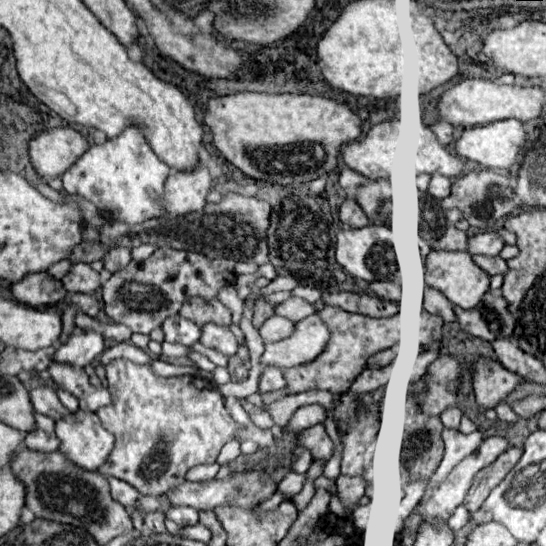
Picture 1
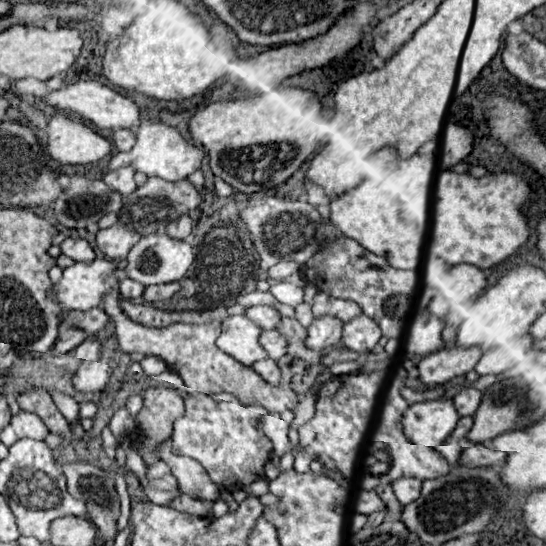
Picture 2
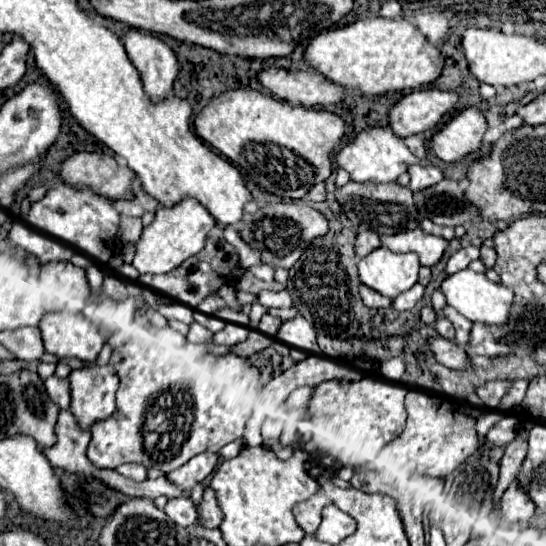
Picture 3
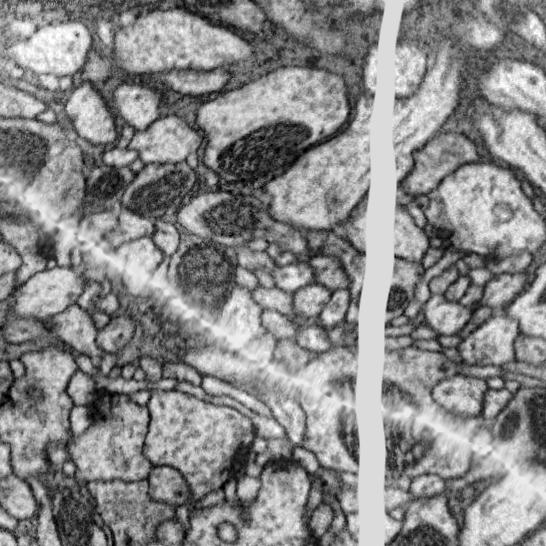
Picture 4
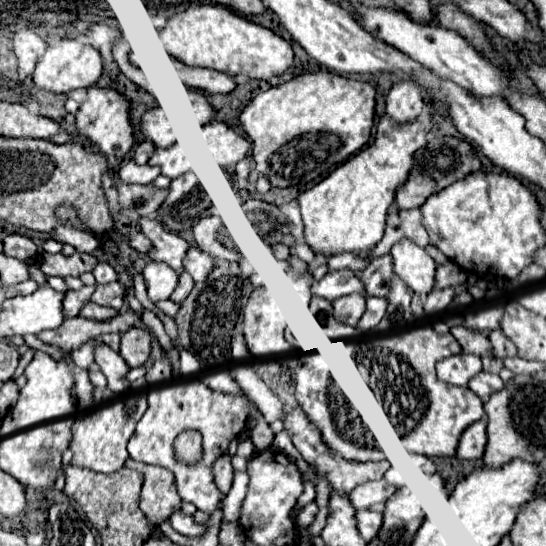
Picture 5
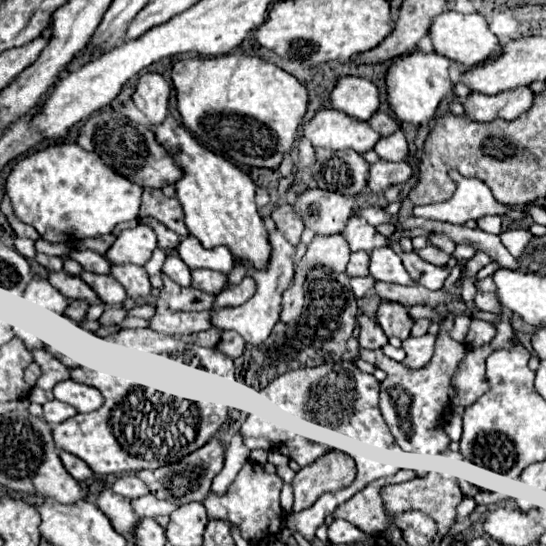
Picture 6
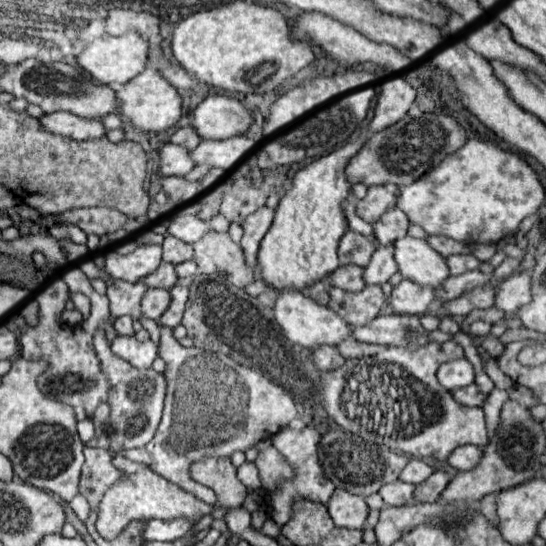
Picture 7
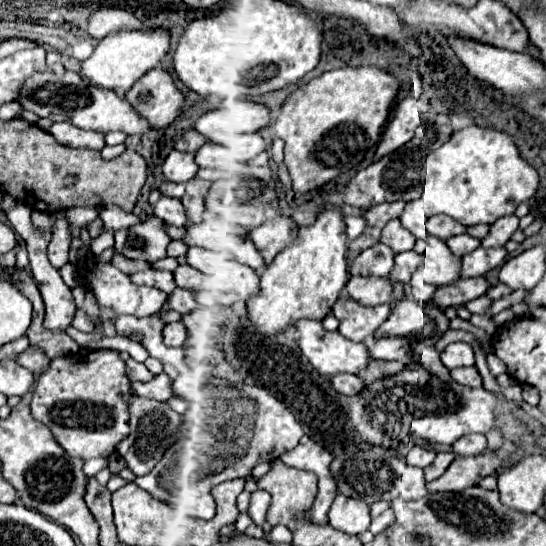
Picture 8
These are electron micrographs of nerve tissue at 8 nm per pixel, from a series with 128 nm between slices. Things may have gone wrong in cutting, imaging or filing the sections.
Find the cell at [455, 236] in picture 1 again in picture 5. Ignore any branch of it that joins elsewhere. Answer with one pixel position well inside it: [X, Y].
[169, 248]

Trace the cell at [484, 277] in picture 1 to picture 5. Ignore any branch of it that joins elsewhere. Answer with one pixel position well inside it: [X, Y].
[26, 315]

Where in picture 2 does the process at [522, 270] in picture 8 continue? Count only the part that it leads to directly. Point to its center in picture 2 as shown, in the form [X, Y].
[437, 369]

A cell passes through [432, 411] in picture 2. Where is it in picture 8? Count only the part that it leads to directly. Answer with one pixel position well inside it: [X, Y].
[457, 355]

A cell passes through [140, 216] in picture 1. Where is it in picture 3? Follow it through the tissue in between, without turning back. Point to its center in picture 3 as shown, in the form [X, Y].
[141, 204]

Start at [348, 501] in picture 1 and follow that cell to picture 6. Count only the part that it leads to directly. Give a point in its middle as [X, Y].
[413, 416]

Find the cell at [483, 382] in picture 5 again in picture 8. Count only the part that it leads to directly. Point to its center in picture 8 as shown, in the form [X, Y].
[468, 376]

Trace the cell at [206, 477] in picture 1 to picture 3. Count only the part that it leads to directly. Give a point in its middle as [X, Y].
[200, 466]

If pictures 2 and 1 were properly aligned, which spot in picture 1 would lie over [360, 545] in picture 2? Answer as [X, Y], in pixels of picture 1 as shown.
[165, 542]

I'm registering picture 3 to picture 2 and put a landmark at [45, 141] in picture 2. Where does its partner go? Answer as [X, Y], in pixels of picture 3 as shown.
[503, 145]

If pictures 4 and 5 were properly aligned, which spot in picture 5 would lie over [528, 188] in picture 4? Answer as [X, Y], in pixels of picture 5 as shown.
[528, 204]

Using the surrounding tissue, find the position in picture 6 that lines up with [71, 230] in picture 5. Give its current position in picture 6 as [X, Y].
[469, 211]

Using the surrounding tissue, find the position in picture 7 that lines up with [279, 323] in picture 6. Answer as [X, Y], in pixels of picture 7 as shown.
[261, 317]

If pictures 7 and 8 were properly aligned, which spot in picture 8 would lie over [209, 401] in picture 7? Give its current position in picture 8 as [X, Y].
[216, 420]

